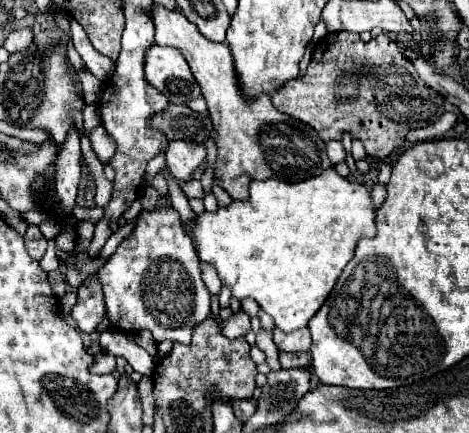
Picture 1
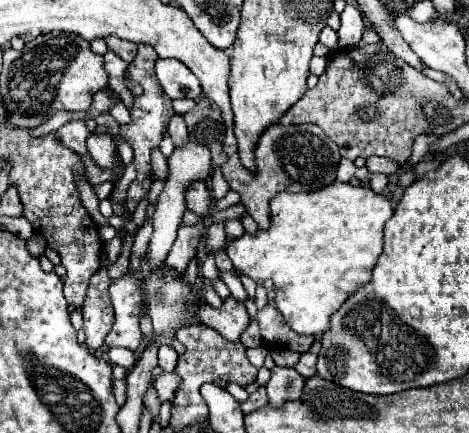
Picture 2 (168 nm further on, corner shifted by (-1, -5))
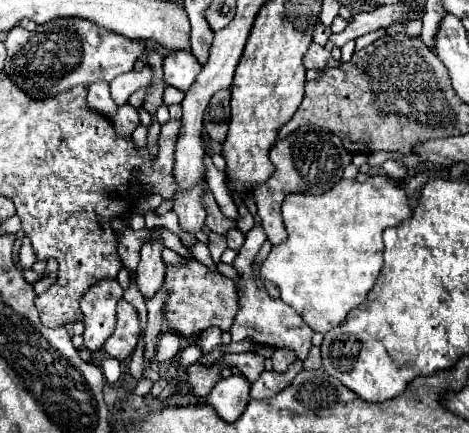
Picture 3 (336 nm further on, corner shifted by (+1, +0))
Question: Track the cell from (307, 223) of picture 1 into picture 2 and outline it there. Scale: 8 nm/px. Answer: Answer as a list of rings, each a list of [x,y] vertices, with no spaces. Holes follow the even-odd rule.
[[[334,181],[332,185],[312,193],[280,191],[270,201],[270,227],[258,229],[256,235],[244,233],[226,243],[226,255],[234,267],[256,283],[272,279],[276,285],[276,309],[282,313],[288,327],[298,335],[322,335],[328,329],[328,319],[348,299],[358,285],[370,281],[372,267],[382,253],[382,227],[392,217],[388,199],[374,193],[370,187],[352,187],[350,183]]]

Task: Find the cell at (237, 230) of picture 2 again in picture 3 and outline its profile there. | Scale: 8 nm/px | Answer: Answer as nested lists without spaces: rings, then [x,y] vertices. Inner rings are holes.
[[[234,228],[234,230],[228,232],[226,240],[228,240],[228,248],[232,248],[232,250],[238,252],[242,248],[242,244],[244,244],[244,234],[238,228]]]

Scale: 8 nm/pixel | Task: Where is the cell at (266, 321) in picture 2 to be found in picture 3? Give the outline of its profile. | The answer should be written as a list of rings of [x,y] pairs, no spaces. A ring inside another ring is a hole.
[[[254,226],[248,234],[246,234],[246,242],[240,248],[236,260],[232,262],[232,266],[236,268],[236,272],[240,274],[240,280],[236,282],[236,290],[238,290],[238,314],[234,318],[234,324],[230,328],[230,336],[232,342],[240,342],[240,340],[250,340],[252,344],[264,344],[264,346],[272,346],[272,348],[292,348],[296,352],[296,356],[300,360],[306,358],[310,346],[312,346],[312,334],[314,330],[310,326],[306,326],[306,322],[302,320],[302,316],[292,310],[292,306],[288,306],[282,300],[272,300],[268,296],[266,290],[256,286],[254,274],[252,274],[252,260],[258,254],[258,250],[262,248],[262,244],[266,242],[266,232],[262,226]]]

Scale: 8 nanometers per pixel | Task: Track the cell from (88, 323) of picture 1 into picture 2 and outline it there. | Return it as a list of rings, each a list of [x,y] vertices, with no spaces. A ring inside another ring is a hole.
[[[100,269],[92,275],[88,283],[88,293],[84,297],[82,315],[84,315],[84,333],[86,345],[90,349],[98,349],[104,345],[104,339],[114,323],[114,311],[108,297],[110,277],[106,269]]]

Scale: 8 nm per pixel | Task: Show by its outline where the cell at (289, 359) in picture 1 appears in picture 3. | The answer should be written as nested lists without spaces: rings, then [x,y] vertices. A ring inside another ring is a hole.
[[[312,346],[310,352],[308,352],[308,358],[304,360],[304,368],[306,370],[314,370],[314,368],[320,368],[322,366],[322,360],[320,360],[320,348]]]

